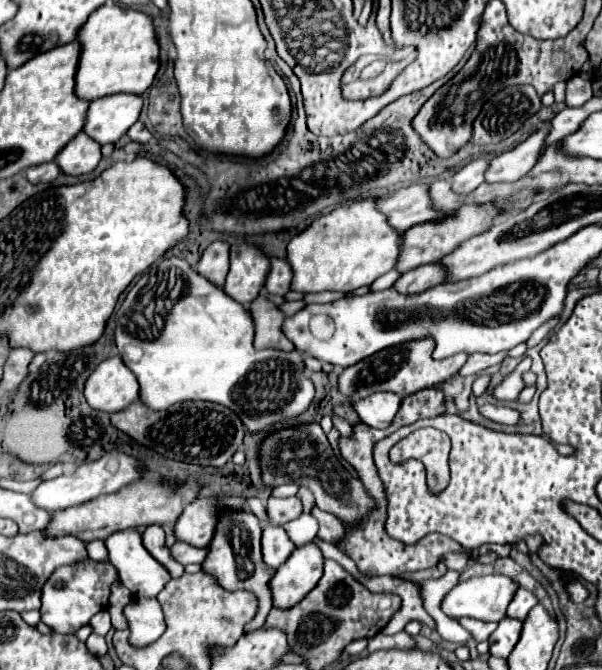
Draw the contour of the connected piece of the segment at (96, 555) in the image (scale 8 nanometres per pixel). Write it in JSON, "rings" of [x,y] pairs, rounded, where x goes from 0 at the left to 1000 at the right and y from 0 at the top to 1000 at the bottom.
{"rings":[[[159,806],[159,809],[146,809],[146,830],[156,839],[179,839],[179,824],[176,824],[176,812],[173,806]]]}

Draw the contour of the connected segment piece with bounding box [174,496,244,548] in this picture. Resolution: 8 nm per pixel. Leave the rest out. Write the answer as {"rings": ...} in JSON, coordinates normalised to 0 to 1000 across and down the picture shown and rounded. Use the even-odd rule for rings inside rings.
{"rings":[[[349,740],[322,746],[322,752],[309,752],[302,770],[292,776],[289,800],[309,812],[322,812],[326,818],[342,818],[352,806],[355,785],[362,776],[362,758],[405,758],[405,743],[385,740]]]}

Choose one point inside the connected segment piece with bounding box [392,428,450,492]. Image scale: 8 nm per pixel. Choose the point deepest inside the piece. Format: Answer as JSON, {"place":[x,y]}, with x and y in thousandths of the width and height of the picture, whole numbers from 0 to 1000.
{"place":[714,666]}

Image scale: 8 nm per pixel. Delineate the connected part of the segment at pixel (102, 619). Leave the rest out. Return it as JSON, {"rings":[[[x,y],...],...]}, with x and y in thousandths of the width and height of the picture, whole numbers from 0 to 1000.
{"rings":[[[169,910],[169,913],[163,913],[163,916],[159,916],[159,919],[150,925],[150,934],[153,934],[153,943],[156,943],[156,946],[176,949],[176,943],[186,937],[179,910]]]}

